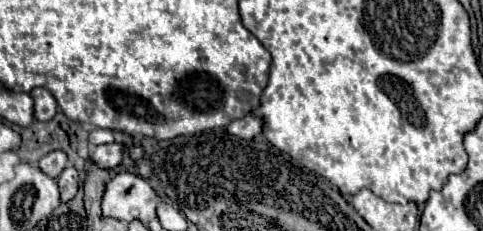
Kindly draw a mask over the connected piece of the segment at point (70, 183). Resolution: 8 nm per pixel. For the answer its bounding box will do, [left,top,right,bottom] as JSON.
[57,164,79,202]

